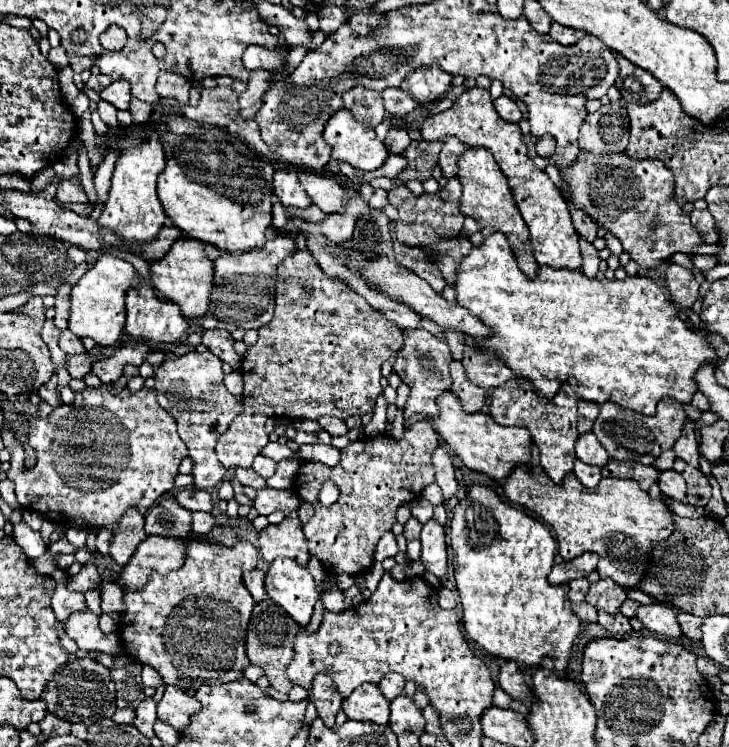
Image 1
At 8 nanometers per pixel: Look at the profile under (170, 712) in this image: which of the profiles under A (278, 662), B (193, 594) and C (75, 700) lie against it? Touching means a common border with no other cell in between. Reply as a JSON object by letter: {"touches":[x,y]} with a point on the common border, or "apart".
{"A":"apart","B":{"touches":[175,685]},"C":"apart"}

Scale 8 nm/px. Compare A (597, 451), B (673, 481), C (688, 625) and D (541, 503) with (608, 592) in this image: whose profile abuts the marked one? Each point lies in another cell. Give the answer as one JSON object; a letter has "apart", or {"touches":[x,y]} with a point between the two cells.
{"A":"apart","B":"apart","C":"apart","D":{"touches":[614,581]}}

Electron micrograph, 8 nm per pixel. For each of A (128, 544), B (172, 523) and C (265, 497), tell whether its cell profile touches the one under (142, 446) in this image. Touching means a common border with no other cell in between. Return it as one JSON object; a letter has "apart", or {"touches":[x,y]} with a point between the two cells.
{"A":{"touches":[126,511]},"B":{"touches":[158,500]},"C":"apart"}

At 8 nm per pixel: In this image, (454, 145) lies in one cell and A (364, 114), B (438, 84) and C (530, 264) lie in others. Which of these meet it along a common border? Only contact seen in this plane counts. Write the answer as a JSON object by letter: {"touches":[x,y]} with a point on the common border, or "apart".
{"A":"apart","B":"apart","C":{"touches":[458,160]}}

